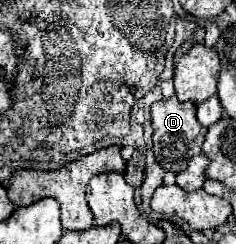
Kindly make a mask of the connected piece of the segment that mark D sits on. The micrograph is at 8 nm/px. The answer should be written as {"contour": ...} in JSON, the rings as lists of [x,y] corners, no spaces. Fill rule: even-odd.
{"contour":[[[175,96],[169,100],[159,100],[151,106],[151,122],[153,122],[153,150],[155,160],[167,172],[179,174],[187,168],[187,162],[201,152],[207,128],[203,128],[195,118],[193,102],[179,102]]]}

